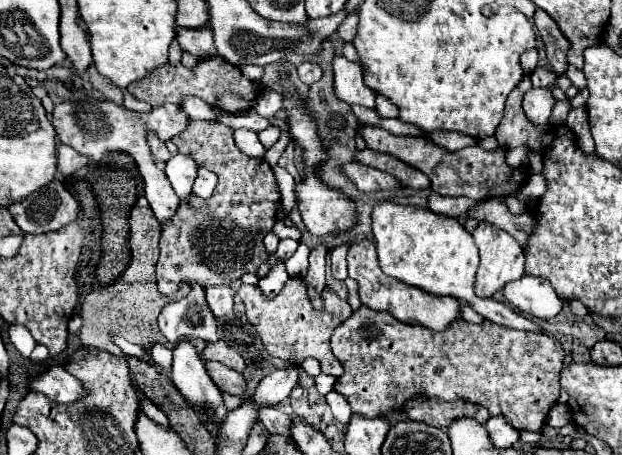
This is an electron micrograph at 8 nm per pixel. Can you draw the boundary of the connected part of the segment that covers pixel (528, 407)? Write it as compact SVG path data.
M361 305L347 321L343 321L331 335L331 349L333 349L333 355L341 361L345 373L337 379L333 391L341 393L349 405L351 405L351 411L357 413L357 415L363 415L367 419L375 419L375 417L383 417L389 421L389 425L395 425L399 421L409 421L407 413L405 413L405 403L417 395L423 395L423 397L429 397L429 399L441 399L441 401L457 401L457 399L463 399L463 401L469 401L469 403L475 403L475 405L481 405L485 407L491 415L501 415L507 419L509 425L513 425L517 431L521 429L527 429L527 431L541 431L541 427L545 425L547 421L547 413L549 409L557 403L559 399L559 393L561 393L561 387L559 387L559 373L561 373L561 367L563 367L563 357L565 357L565 351L563 351L563 345L557 337L553 335L547 335L547 333L541 333L541 331L519 331L519 329L511 329L511 327L501 327L497 323L491 323L491 321L483 321L481 325L473 325L473 323L467 323L463 319L457 319L453 323L449 323L449 327L445 331L431 331L429 327L423 327L423 325L407 325L407 323L401 323L397 321L393 315L389 313L383 313L383 311L373 311L365 305Z

